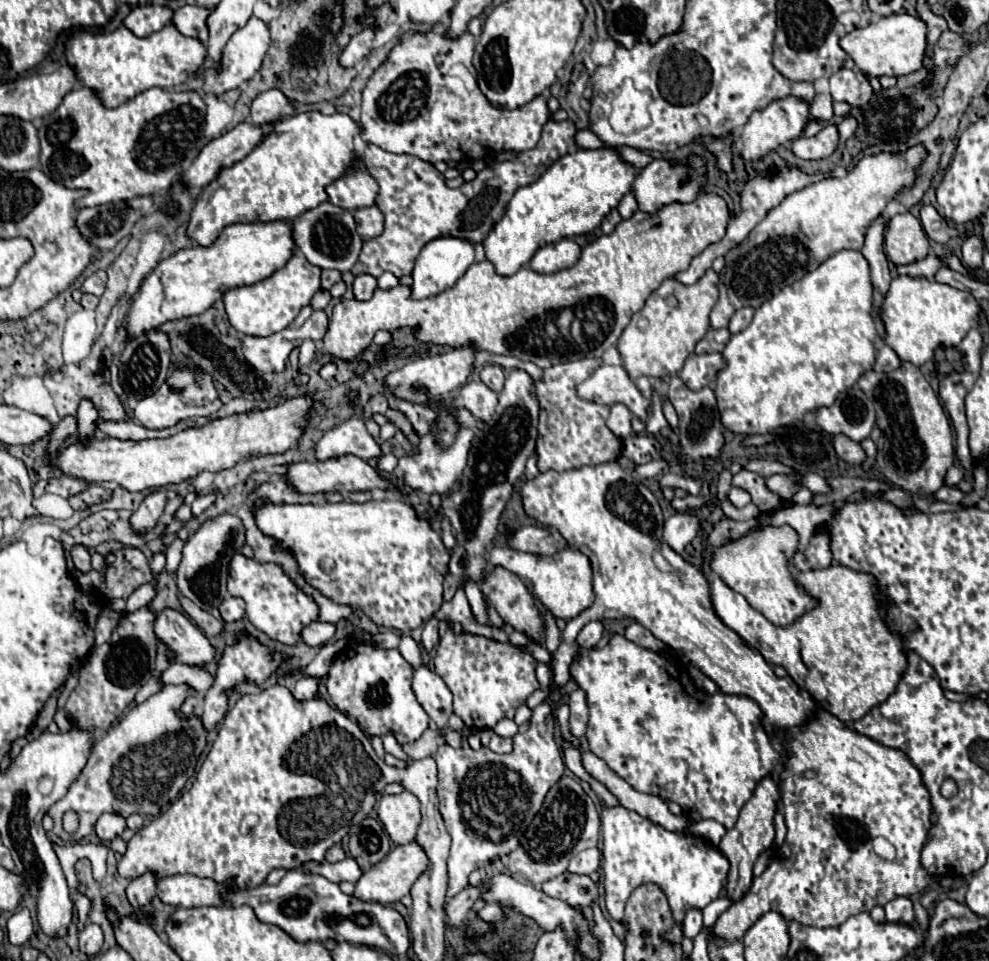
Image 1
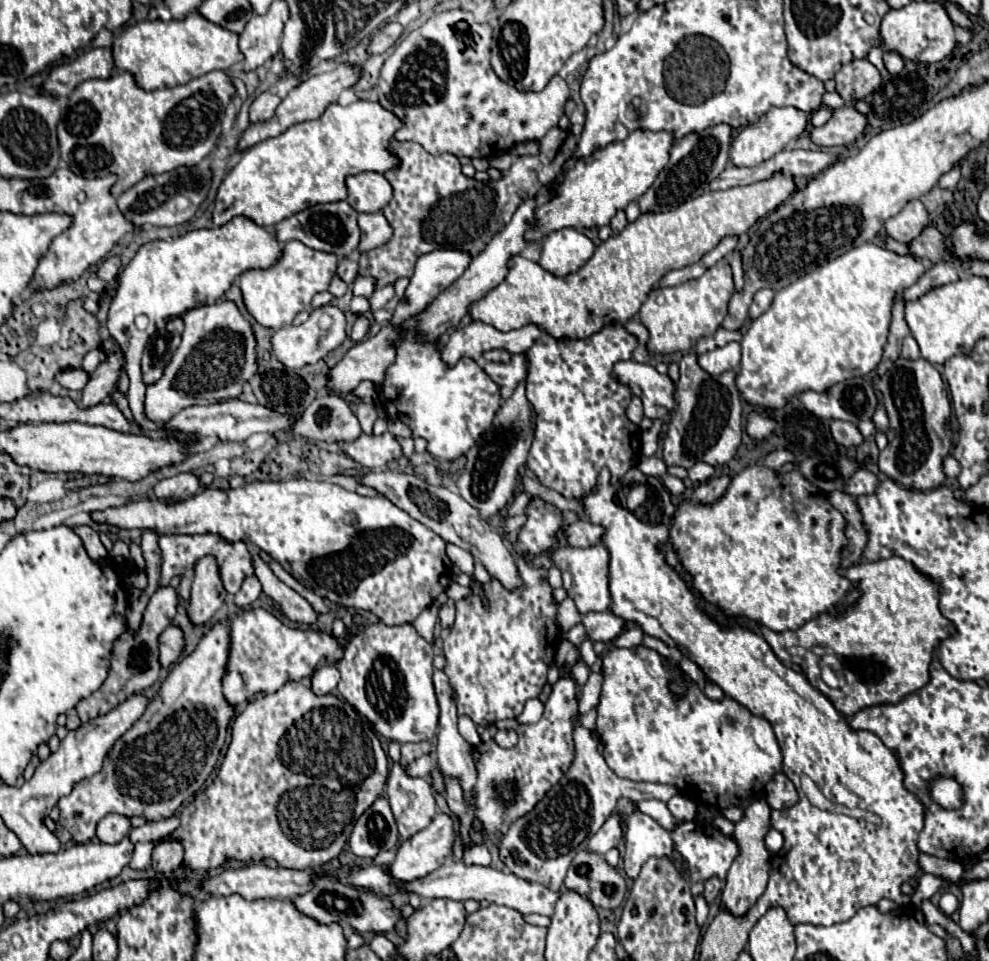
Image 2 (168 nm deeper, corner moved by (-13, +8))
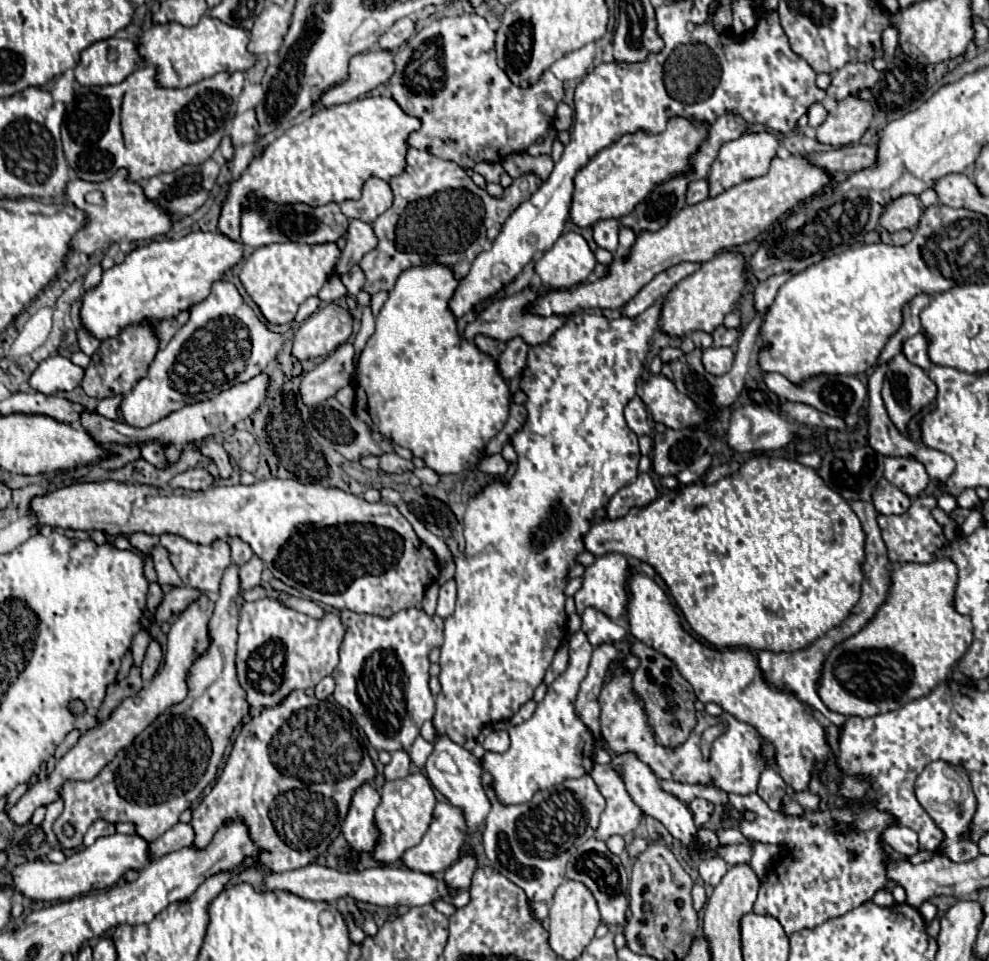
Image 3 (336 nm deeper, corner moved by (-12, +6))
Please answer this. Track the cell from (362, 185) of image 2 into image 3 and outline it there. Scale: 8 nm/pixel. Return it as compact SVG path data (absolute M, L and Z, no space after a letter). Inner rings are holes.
M369 178L363 184L363 196L359 200L341 202L341 212L347 218L357 218L363 222L373 222L393 204L393 192L389 184L381 178Z

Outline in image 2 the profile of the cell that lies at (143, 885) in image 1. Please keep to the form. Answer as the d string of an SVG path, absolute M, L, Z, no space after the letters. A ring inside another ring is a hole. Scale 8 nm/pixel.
M162 838L156 842L154 852L152 852L152 868L156 872L172 872L182 864L184 858L184 848L178 844L178 840L168 840Z

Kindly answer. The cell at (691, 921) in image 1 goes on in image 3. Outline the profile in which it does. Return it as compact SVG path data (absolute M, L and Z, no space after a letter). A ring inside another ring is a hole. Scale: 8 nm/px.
M709 858L709 862L705 862L705 860L699 862L699 874L701 874L703 882L709 886L717 886L727 870L729 870L729 866L725 866L725 862L721 862L721 858Z

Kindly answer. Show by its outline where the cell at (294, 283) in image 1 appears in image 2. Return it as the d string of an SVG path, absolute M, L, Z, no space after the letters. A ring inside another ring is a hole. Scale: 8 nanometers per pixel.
M298 240L282 244L282 256L278 262L266 270L246 270L240 274L240 290L248 312L256 318L258 324L268 328L288 326L294 316L302 310L310 310L310 300L314 294L328 290L330 278L336 272L338 258L328 252L314 252Z

